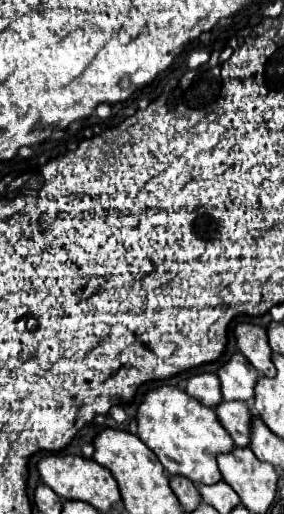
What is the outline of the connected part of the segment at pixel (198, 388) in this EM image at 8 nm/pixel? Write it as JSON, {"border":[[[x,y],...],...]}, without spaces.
{"border":[[[195,374],[187,382],[187,394],[191,398],[197,398],[203,406],[217,406],[221,402],[221,384],[215,374]]]}

